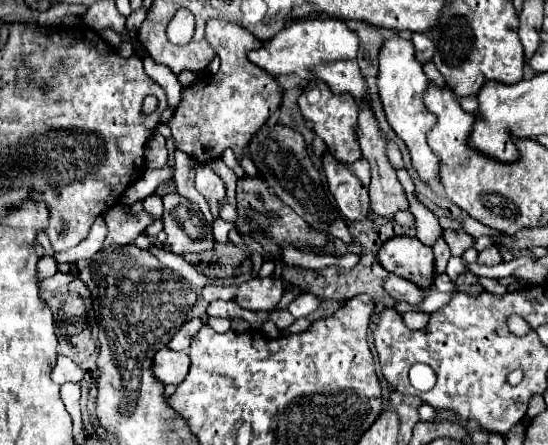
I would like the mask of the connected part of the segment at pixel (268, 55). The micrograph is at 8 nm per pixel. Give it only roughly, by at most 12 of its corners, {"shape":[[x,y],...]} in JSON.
{"shape":[[338,18],[292,22],[248,58],[320,78],[368,106],[358,34]]}

